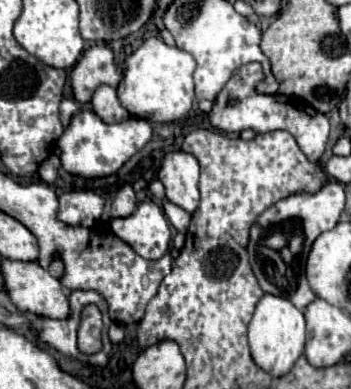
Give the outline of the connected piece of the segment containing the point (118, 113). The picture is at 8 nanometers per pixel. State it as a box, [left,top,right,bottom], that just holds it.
[92,85,130,121]

